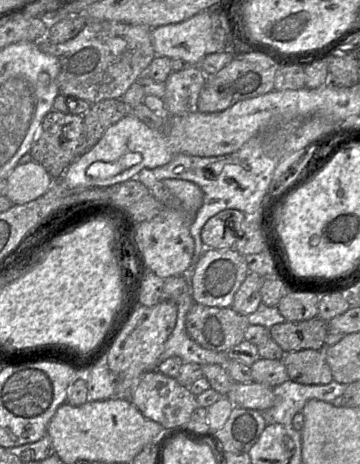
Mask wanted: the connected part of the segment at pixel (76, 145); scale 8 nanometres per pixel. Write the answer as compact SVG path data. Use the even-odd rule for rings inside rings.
M51 110L43 118L38 140L29 152L32 161L43 166L53 180L59 180L69 165L87 151L83 115L65 114Z

